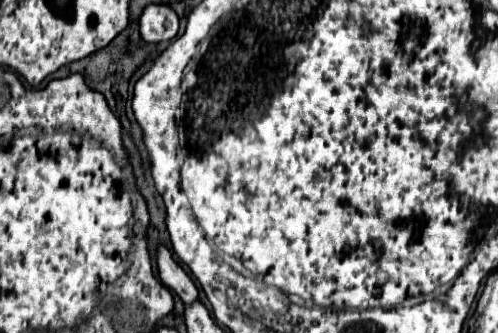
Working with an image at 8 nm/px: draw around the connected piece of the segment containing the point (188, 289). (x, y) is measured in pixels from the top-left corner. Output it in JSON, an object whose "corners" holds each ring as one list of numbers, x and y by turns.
{"corners":[[160,244,156,248,156,264,158,264,158,274,160,280,174,290,184,304,190,304,194,300,198,300,198,288,194,286,194,282,190,280,190,276,178,266,178,262,172,258,172,252]]}

